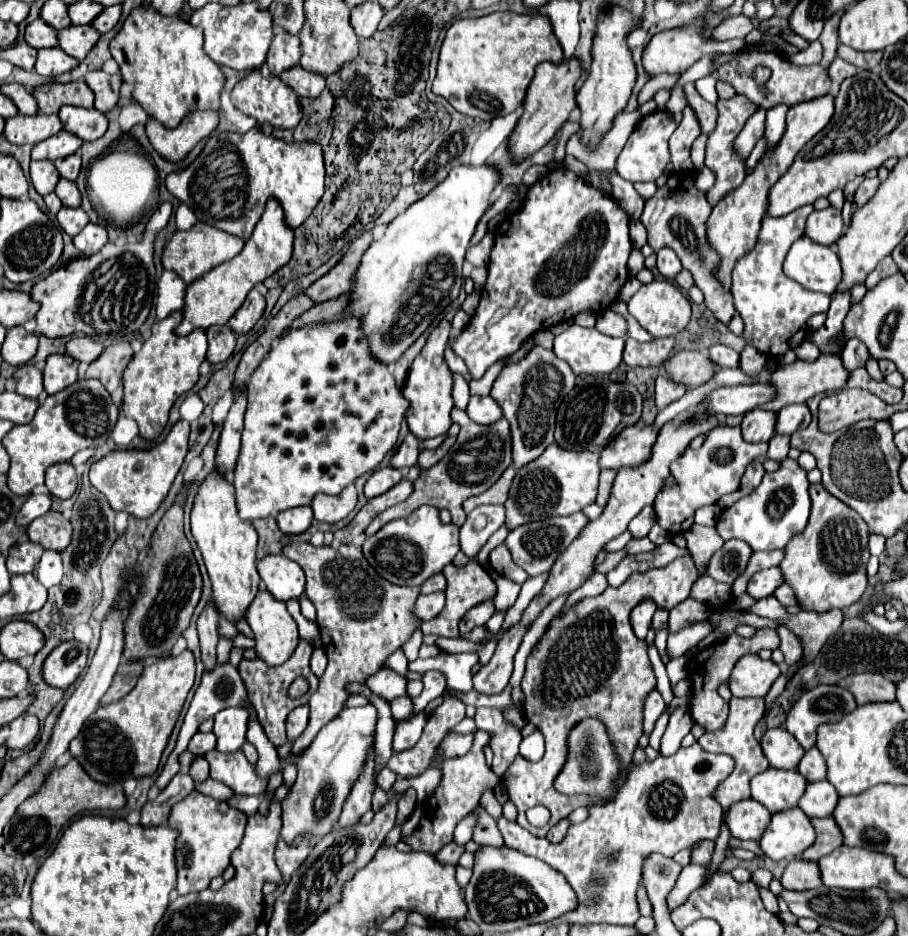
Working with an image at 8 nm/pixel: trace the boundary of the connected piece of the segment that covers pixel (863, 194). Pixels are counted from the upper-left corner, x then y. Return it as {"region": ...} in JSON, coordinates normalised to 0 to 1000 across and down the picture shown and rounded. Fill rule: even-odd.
{"region":[[[953,190],[953,192],[948,194],[948,199],[944,201],[944,205],[942,205],[942,216],[944,216],[944,220],[955,218],[957,212],[966,205],[966,201],[968,201],[968,190]]]}

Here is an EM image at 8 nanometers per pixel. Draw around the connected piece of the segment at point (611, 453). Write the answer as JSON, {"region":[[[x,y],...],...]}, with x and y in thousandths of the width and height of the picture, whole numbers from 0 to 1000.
{"region":[[[699,453],[682,462],[669,479],[662,483],[662,500],[684,502],[684,500],[699,500],[710,496],[717,489],[717,479],[721,474],[724,462],[717,455]]]}

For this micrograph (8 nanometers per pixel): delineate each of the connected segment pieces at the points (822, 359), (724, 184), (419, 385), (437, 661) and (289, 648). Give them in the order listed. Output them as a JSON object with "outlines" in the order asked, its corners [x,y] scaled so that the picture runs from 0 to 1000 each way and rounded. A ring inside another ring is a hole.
{"outlines":[[[[904,378],[898,387],[884,387],[884,385],[876,385],[869,391],[858,391],[851,400],[849,400],[849,410],[856,415],[856,425],[849,427],[847,432],[840,432],[838,436],[843,438],[860,438],[862,434],[876,432],[876,429],[889,429],[889,425],[911,419],[911,417],[926,417],[933,410],[933,400],[935,395],[928,393],[928,385],[926,380],[920,378]]],[[[809,100],[803,107],[792,107],[790,109],[790,118],[792,118],[792,126],[790,126],[787,139],[781,143],[781,150],[779,150],[779,169],[776,169],[776,175],[783,182],[787,182],[787,186],[790,186],[787,199],[779,205],[779,216],[783,220],[787,220],[801,205],[814,201],[814,197],[818,197],[818,192],[820,192],[818,171],[807,165],[807,150],[816,141],[818,132],[823,130],[823,105],[816,103],[816,100]]],[[[486,342],[481,350],[472,357],[470,368],[466,370],[464,378],[455,385],[455,391],[450,395],[450,402],[444,415],[446,425],[453,429],[453,436],[448,440],[448,453],[450,453],[453,464],[457,464],[461,470],[472,470],[483,464],[490,464],[499,453],[494,444],[499,436],[499,425],[497,425],[499,404],[488,382],[488,374],[492,372],[492,365],[494,365],[494,355],[497,355],[497,346],[492,342]]],[[[483,699],[479,703],[450,707],[450,716],[455,718],[470,718],[470,716],[486,716],[492,724],[492,735],[517,739],[521,735],[519,731],[519,714],[525,709],[523,699]]],[[[287,626],[287,630],[283,632],[281,641],[276,643],[276,650],[272,650],[272,658],[270,658],[272,667],[279,673],[279,682],[281,682],[281,697],[287,705],[292,705],[296,712],[307,712],[312,709],[320,697],[325,694],[327,686],[329,686],[329,677],[327,677],[327,667],[320,660],[320,656],[314,650],[314,643],[303,641],[294,628]]]]}

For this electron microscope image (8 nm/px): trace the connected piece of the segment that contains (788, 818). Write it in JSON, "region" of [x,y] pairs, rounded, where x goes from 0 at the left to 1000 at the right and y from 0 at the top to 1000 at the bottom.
{"region":[[[871,863],[851,870],[836,902],[849,919],[880,917],[893,902],[898,902],[898,885],[882,863]]]}

